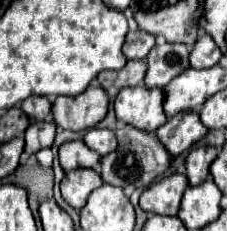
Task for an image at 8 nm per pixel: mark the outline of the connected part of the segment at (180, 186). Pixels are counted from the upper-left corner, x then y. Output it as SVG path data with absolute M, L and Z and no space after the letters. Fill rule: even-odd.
M173 173L155 181L141 193L141 199L139 199L141 209L159 213L159 215L177 215L187 183L189 183L187 177L181 173Z

